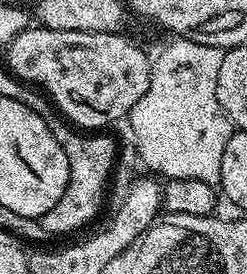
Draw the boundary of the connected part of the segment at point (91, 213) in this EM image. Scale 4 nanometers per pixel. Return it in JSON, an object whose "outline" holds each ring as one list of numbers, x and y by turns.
{"outline":[[52,113,45,114,45,122,67,156,69,179,63,196,59,196,59,204,55,204,55,208,51,208,51,212,43,215,39,221,50,236,57,236,83,229,100,212,105,202,105,189,106,192,110,189,114,169,119,161,119,146,105,135,108,133,82,132,70,125,60,113]]}

